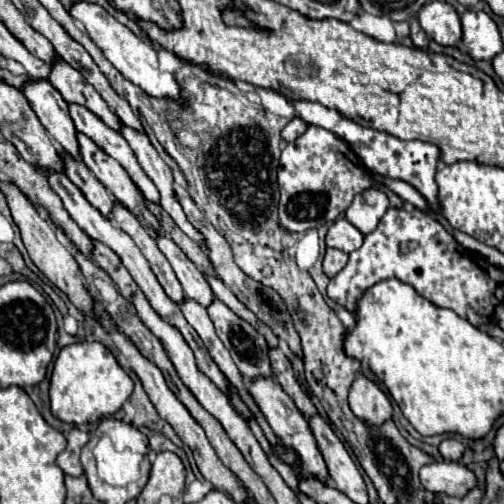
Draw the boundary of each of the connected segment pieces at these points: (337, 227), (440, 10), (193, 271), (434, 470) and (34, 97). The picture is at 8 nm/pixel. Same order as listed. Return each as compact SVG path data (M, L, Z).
M344 217L334 221L334 225L330 227L330 231L326 235L326 245L342 249L344 253L352 253L352 251L360 249L362 243L364 243L364 235Z
M446 1L426 3L418 13L418 21L428 39L436 41L442 47L458 47L462 41L460 15Z
M156 237L156 243L160 251L170 261L172 269L176 271L178 281L182 283L182 289L188 299L194 299L202 307L208 307L214 301L214 293L206 281L206 277L198 271L198 267L180 251L180 247L170 237Z
M442 461L442 463L430 463L420 469L420 481L426 491L430 493L442 493L442 495L466 495L472 487L476 487L474 473L454 461Z
M48 81L26 83L24 95L36 111L40 123L46 127L50 137L74 159L80 157L80 145L76 139L76 127L68 111L68 103L62 101L62 95Z

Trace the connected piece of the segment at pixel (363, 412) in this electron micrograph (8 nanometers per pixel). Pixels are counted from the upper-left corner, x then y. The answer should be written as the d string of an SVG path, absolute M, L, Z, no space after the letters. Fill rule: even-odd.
M358 377L350 389L350 409L366 425L380 427L392 417L392 405L384 391L370 379Z

